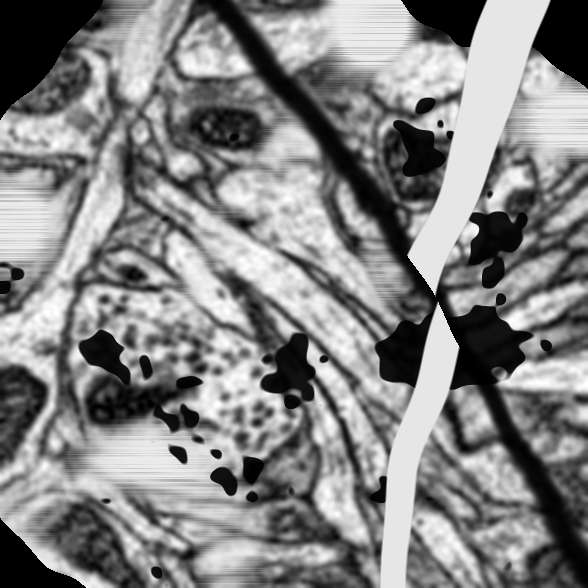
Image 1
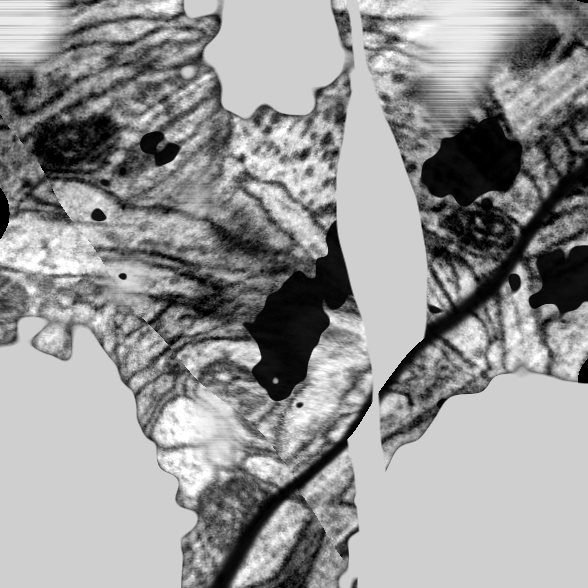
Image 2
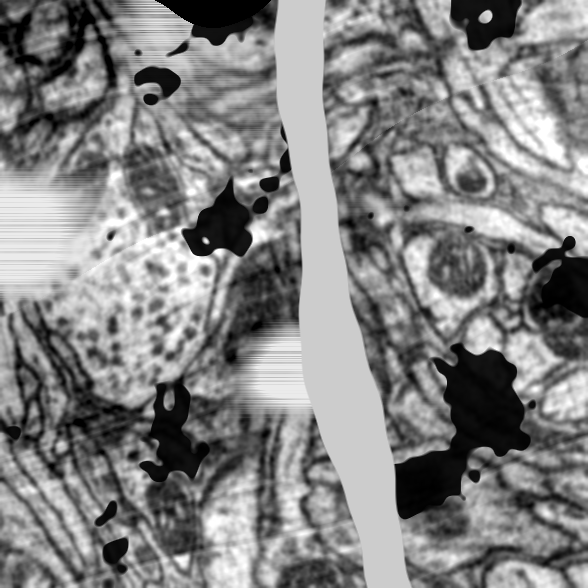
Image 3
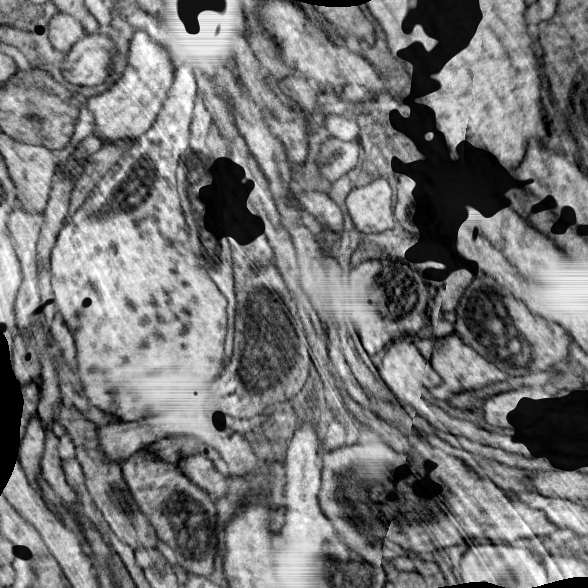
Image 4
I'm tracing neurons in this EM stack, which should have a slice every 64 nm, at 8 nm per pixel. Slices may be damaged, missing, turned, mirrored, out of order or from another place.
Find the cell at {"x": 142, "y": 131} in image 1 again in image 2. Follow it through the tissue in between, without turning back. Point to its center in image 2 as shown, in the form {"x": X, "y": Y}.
{"x": 495, "y": 353}

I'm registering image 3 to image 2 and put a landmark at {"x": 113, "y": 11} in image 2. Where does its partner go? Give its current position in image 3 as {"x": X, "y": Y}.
{"x": 66, "y": 504}

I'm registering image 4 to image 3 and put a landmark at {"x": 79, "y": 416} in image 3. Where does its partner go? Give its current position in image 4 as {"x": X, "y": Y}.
{"x": 80, "y": 419}

